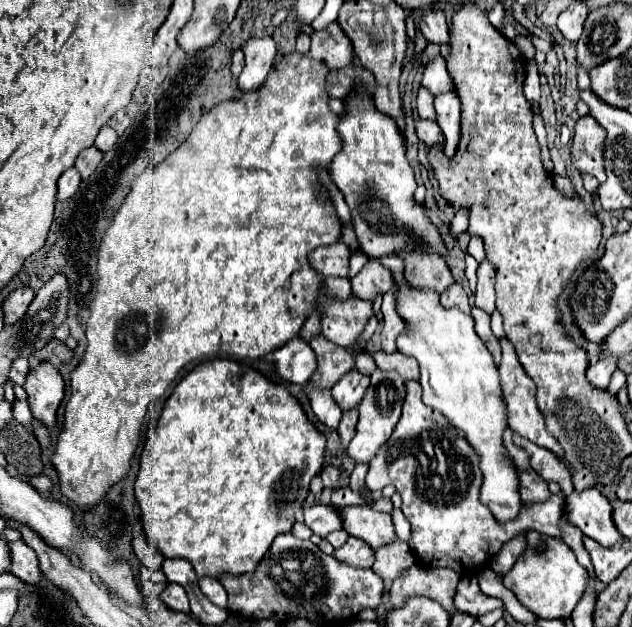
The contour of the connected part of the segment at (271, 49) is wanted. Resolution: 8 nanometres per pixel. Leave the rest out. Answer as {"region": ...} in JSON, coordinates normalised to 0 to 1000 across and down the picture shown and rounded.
{"region":[[[430,56],[418,59],[399,59],[383,72],[383,81],[389,88],[389,104],[383,110],[383,120],[377,123],[380,145],[402,145],[418,132],[424,113],[434,104],[437,91],[437,65]]]}

